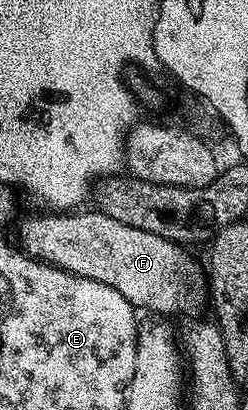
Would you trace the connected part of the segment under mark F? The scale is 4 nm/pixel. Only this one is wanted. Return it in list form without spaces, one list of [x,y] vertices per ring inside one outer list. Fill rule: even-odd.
[[[77,210],[72,214],[45,214],[49,216],[29,216],[17,228],[17,240],[22,252],[41,260],[45,264],[53,264],[83,278],[91,278],[95,282],[103,282],[107,286],[117,288],[127,302],[133,304],[134,309],[150,308],[153,312],[179,312],[186,304],[193,308],[200,302],[197,288],[189,284],[189,276],[197,268],[193,260],[184,252],[186,250],[180,243],[165,240],[155,234],[145,233],[135,229],[118,219],[109,218],[107,214],[91,210]]]

